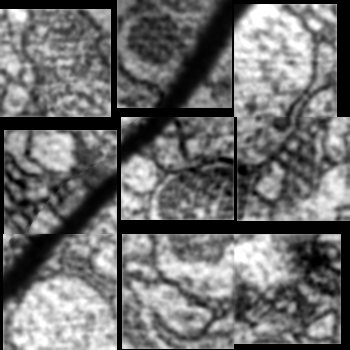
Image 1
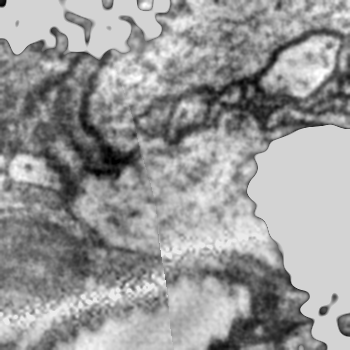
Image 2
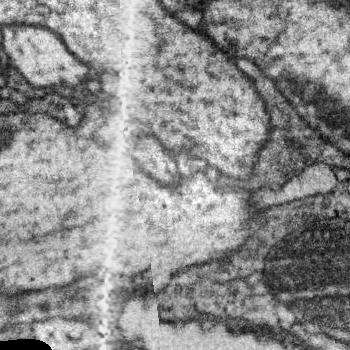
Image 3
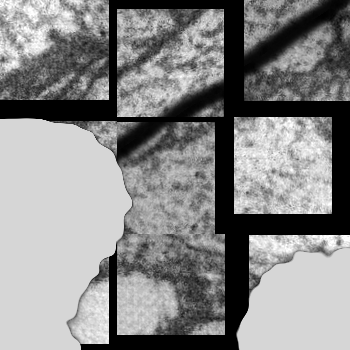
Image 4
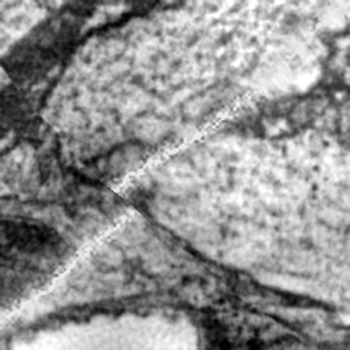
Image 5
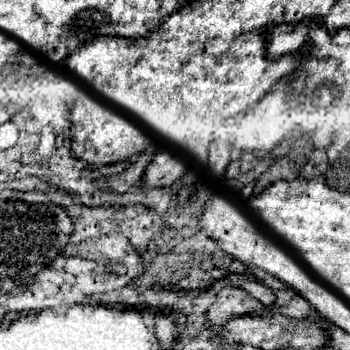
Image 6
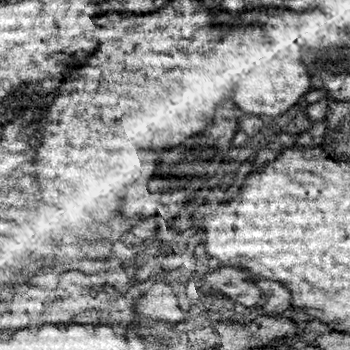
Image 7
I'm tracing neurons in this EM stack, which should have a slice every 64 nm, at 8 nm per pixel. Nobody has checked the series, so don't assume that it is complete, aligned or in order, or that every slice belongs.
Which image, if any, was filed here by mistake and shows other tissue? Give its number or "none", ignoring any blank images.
1

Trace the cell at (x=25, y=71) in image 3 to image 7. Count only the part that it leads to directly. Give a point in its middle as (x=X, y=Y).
(x=268, y=93)

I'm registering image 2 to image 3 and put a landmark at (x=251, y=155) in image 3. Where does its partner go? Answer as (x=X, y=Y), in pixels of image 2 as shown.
(x=91, y=147)

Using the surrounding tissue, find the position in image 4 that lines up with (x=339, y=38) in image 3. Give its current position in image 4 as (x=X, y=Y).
(x=14, y=15)

